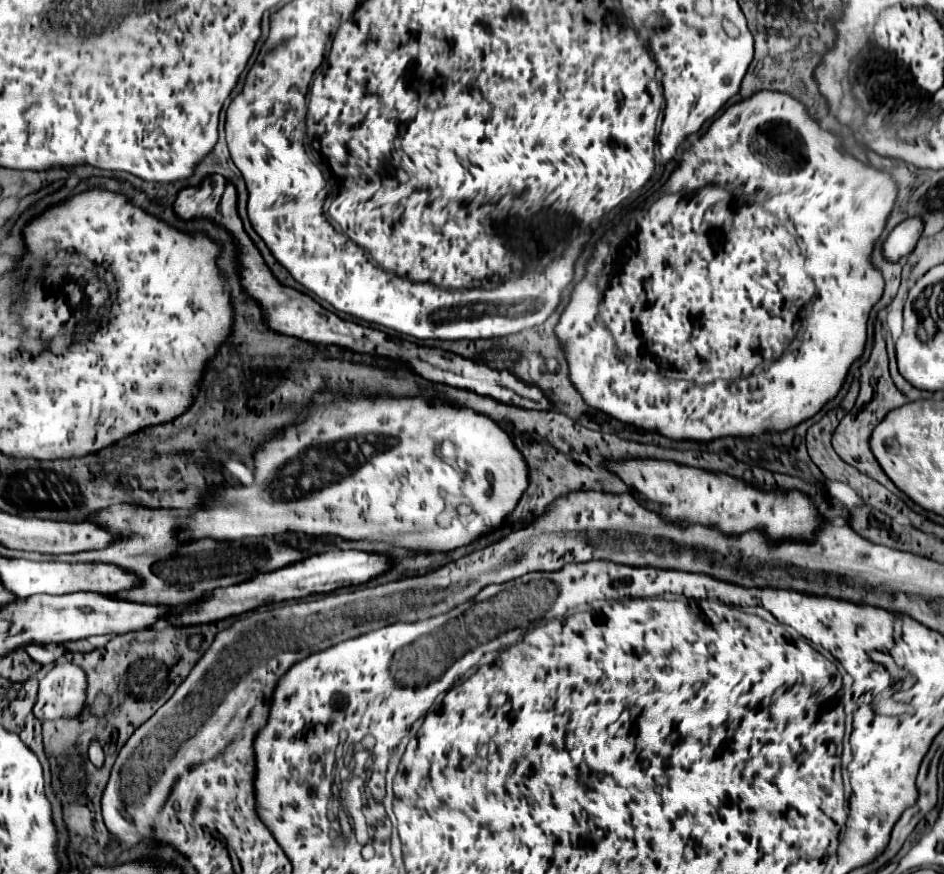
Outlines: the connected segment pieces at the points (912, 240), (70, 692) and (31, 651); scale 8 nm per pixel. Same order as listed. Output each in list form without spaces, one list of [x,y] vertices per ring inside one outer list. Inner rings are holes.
[[[907,219],[899,223],[883,241],[883,247],[881,247],[883,257],[891,263],[899,263],[903,257],[909,257],[917,241],[921,239],[921,233],[923,233],[923,225],[919,225],[919,221],[915,219]]]
[[[63,657],[39,683],[41,691],[33,709],[35,717],[41,721],[81,717],[87,701],[87,675],[79,665],[65,661]]]
[[[29,643],[29,645],[25,645],[25,651],[27,651],[27,655],[35,661],[35,663],[39,663],[41,667],[47,667],[47,665],[51,665],[51,663],[55,663],[59,657],[63,657],[65,655],[65,647],[63,645],[59,645],[59,643]]]

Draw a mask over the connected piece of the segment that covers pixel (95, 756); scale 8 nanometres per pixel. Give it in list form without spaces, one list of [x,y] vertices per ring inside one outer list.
[[[91,739],[89,741],[89,759],[95,765],[103,765],[103,749],[101,749],[101,745],[99,745],[97,739]]]

